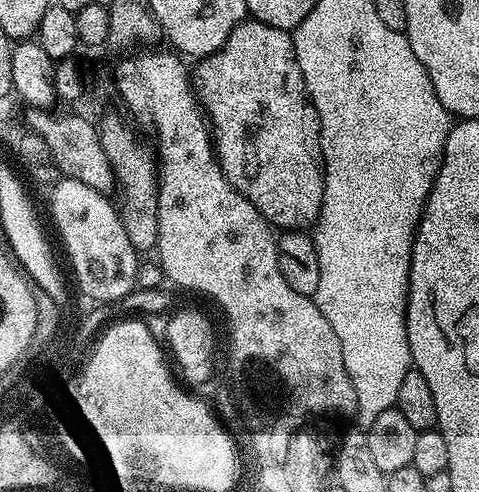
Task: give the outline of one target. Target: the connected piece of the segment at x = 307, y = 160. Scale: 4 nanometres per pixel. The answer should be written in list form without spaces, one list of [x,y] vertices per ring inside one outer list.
[[[253,18],[245,21],[245,28],[246,68],[234,68],[233,54],[230,50],[223,50],[197,61],[198,72],[196,68],[192,83],[212,129],[218,165],[230,185],[252,202],[266,223],[275,229],[306,230],[318,222],[324,194],[324,172],[315,153],[313,156],[306,145],[308,97],[302,71],[294,56],[294,37],[285,28],[270,28]]]

